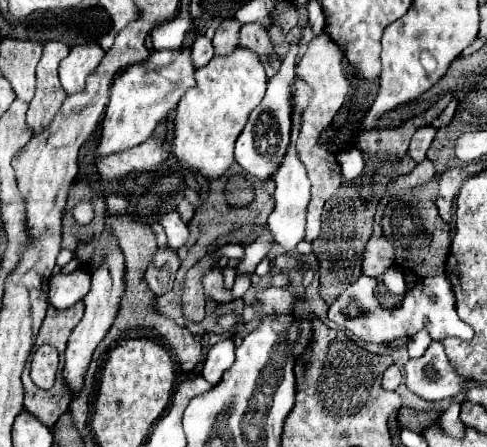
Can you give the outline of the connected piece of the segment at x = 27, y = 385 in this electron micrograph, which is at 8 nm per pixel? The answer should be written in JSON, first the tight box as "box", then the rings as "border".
{"box":[21,360,71,427],"border":[[[28,360],[21,376],[24,386],[24,407],[37,419],[41,419],[47,427],[53,427],[55,419],[59,419],[59,415],[63,415],[63,411],[67,411],[71,403],[71,397],[65,393],[65,387],[63,387],[61,369],[57,373],[55,385],[49,391],[43,391],[35,386],[30,377],[30,364]]]}

